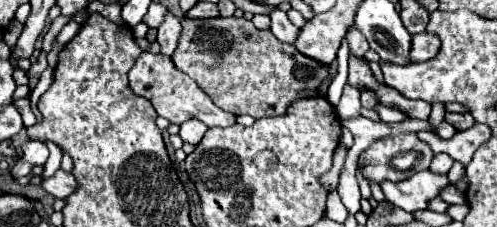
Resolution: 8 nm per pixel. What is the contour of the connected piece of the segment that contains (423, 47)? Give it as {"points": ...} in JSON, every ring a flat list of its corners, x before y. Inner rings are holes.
{"points":[[418,33,412,37,412,61,428,61,432,59,440,49,440,39,430,33]]}

